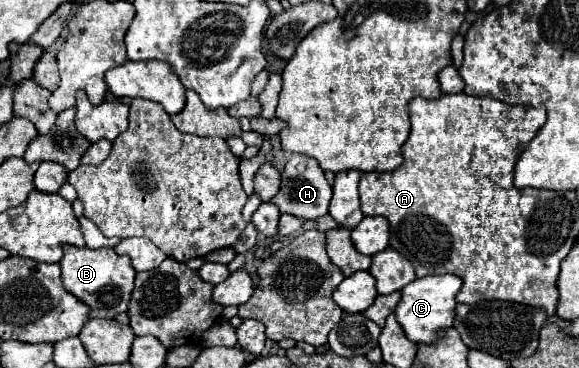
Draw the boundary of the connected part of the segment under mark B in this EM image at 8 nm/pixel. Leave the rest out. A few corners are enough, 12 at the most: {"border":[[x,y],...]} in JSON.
{"border":[[63,247],[61,281],[91,319],[127,311],[135,269],[113,249]]}

